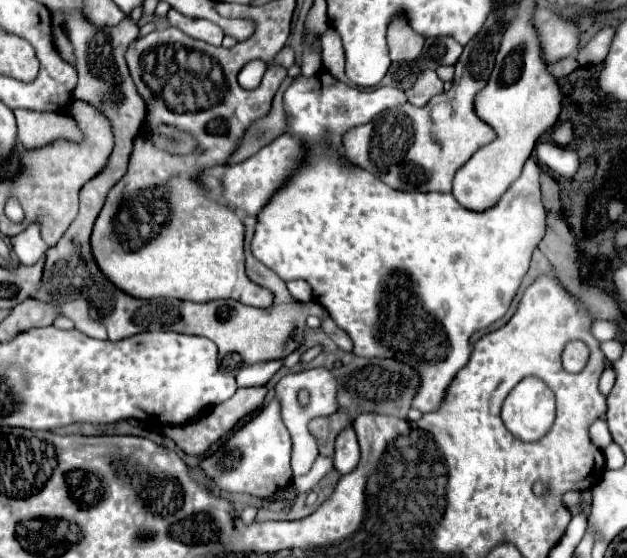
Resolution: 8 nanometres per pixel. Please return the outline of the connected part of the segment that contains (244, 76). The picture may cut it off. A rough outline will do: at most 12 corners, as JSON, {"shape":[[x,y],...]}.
{"shape":[[262,59],[248,62],[238,74],[244,89],[260,85],[268,63]]}

